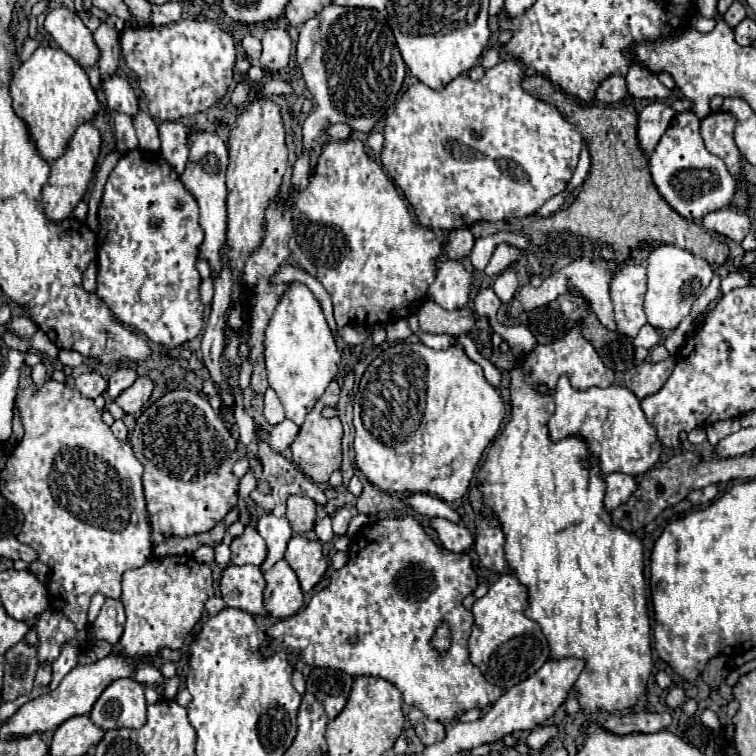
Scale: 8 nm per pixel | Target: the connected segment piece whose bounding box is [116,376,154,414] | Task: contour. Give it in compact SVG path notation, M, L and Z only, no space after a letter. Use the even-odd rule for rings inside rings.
M146 376L138 378L128 390L124 390L116 398L116 402L124 410L124 414L138 414L144 408L144 404L150 400L152 388L154 388L154 384L150 378L146 378Z

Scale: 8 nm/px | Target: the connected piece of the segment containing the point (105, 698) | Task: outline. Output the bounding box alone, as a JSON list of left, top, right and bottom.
[90,678,146,730]

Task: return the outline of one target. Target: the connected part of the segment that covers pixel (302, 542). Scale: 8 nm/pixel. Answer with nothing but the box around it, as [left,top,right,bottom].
[286,536,328,594]

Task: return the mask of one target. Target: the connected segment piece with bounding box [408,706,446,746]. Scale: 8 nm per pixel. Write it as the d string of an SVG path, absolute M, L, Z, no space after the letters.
M410 706L408 710L408 720L410 724L414 726L416 734L420 736L420 740L428 746L428 744L434 744L436 740L442 740L446 736L444 732L444 726L436 720L430 720L428 716L424 716L424 712L420 712L416 706Z

